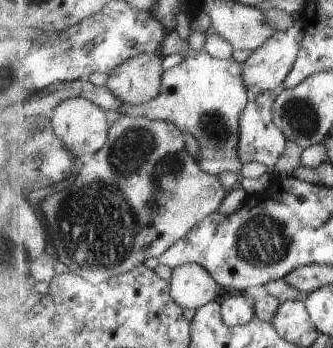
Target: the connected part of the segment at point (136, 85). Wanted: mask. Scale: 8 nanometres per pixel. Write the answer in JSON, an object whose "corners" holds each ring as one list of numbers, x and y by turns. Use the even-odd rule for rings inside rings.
{"corners":[[145,53,124,61,109,75,106,87,124,104,151,102,162,89,162,60,158,53]]}

